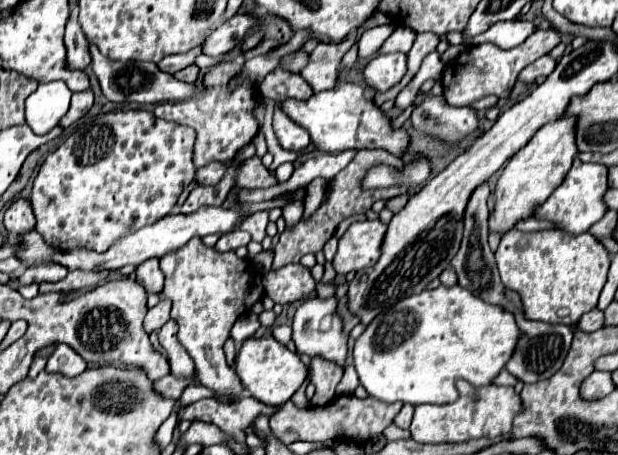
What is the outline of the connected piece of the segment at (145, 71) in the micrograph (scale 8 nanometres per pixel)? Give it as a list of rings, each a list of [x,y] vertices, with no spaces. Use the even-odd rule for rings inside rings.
[[[89,46],[91,52],[91,68],[97,76],[103,96],[111,102],[137,102],[137,104],[159,104],[167,100],[185,100],[197,92],[195,84],[179,82],[171,74],[163,74],[157,64],[153,62],[119,62],[119,60],[107,60],[103,54],[99,54],[97,46]]]

